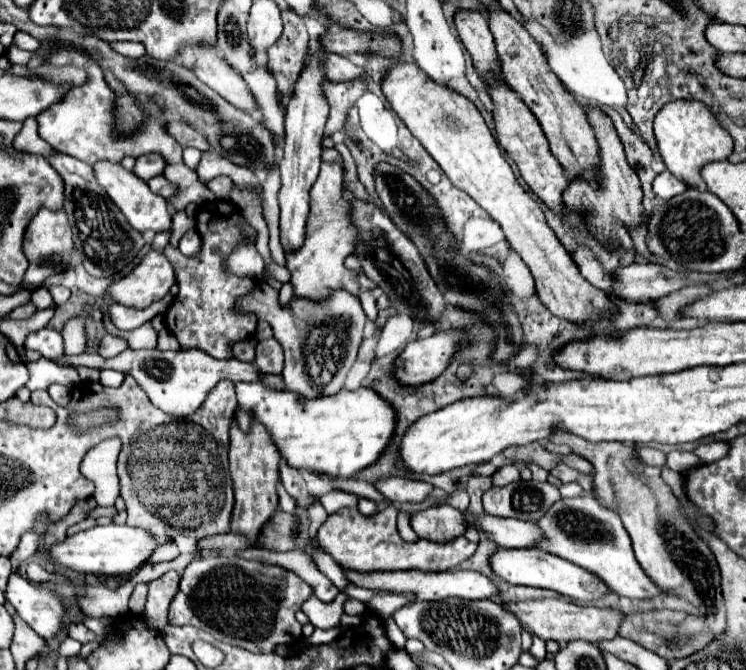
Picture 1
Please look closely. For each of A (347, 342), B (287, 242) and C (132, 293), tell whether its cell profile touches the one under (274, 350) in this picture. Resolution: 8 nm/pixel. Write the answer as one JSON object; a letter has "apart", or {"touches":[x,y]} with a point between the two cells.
{"A":{"touches":[283,352]},"B":"apart","C":"apart"}

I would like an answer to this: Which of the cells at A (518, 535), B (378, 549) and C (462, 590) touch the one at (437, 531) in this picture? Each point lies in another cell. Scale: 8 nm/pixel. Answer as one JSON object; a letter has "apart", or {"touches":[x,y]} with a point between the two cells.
{"A":{"touches":[465,518]},"B":{"touches":[440,542]},"C":"apart"}

